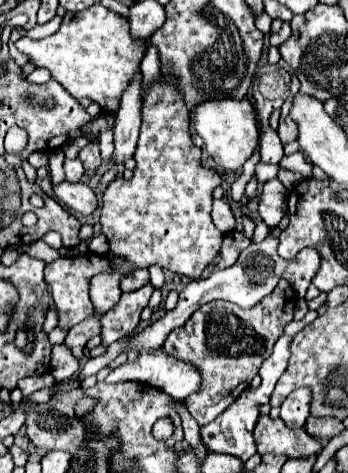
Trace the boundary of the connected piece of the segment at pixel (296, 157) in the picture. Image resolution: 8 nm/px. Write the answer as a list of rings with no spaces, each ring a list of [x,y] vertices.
[[[294,152],[290,156],[284,156],[280,160],[280,166],[282,168],[288,168],[292,172],[300,172],[302,178],[312,178],[312,168],[314,166],[310,162],[306,162],[306,158],[302,156],[302,152]]]

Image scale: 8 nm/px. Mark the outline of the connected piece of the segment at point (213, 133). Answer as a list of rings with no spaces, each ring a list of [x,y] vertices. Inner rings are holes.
[[[248,98],[244,100],[212,100],[200,104],[194,114],[190,116],[192,124],[198,132],[198,136],[204,140],[208,154],[214,158],[214,162],[230,172],[236,172],[244,166],[244,162],[254,154],[260,142],[258,132],[258,118],[254,112],[254,106]]]

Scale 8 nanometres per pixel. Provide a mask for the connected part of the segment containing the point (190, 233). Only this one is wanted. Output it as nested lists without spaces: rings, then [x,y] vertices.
[[[160,78],[148,88],[148,94],[142,104],[142,128],[140,140],[134,154],[136,168],[130,180],[122,176],[108,184],[102,196],[102,232],[110,244],[110,256],[122,256],[128,260],[128,268],[148,268],[158,264],[176,274],[188,276],[192,280],[200,278],[204,268],[210,266],[220,252],[224,234],[214,226],[208,206],[212,210],[212,190],[220,184],[220,174],[202,166],[202,150],[194,146],[190,134],[188,108],[174,86],[166,78]]]

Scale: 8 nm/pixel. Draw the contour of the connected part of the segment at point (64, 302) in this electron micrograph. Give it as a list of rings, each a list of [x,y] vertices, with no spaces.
[[[88,252],[88,254],[82,254],[82,256],[58,258],[58,260],[54,260],[46,266],[44,280],[50,288],[52,298],[54,298],[60,328],[70,330],[72,326],[76,326],[84,318],[94,316],[94,306],[92,306],[92,298],[90,298],[90,280],[92,280],[92,276],[102,274],[104,270],[108,270],[108,266],[110,266],[108,258],[100,256],[100,254],[94,254],[94,252]]]

